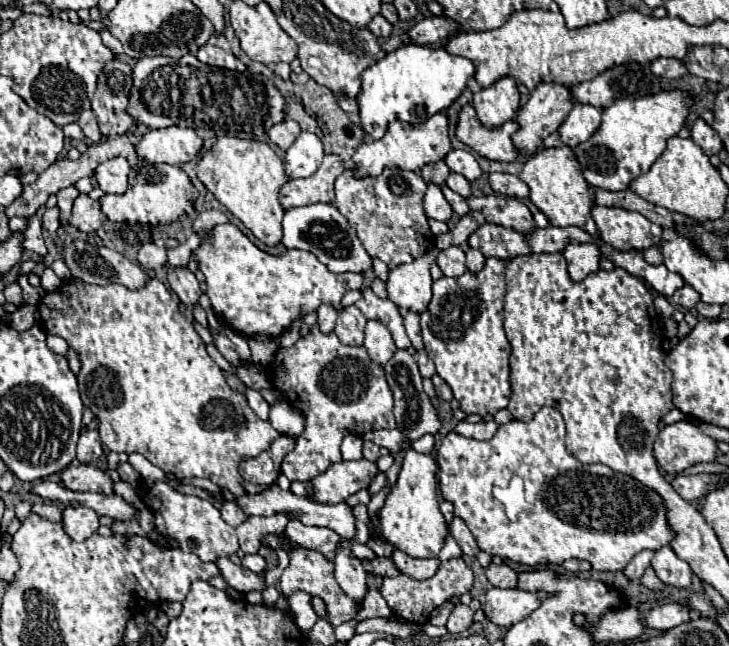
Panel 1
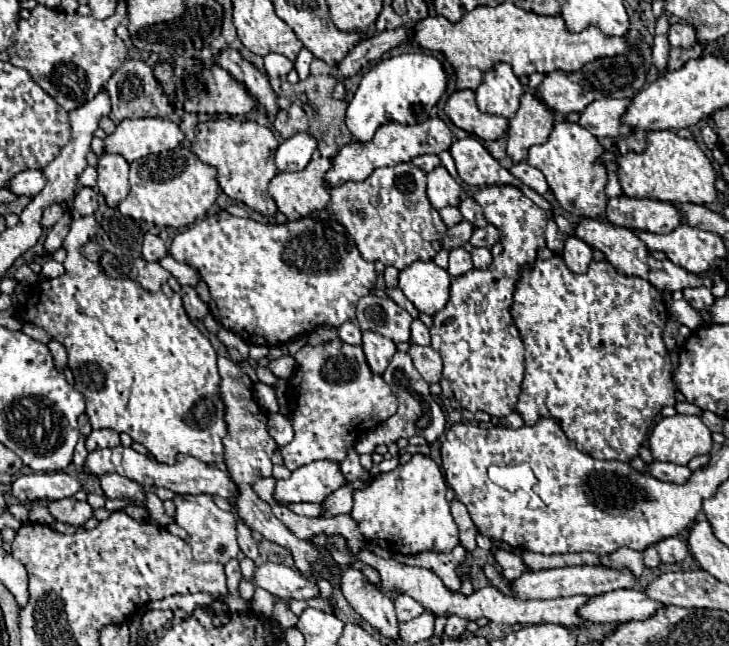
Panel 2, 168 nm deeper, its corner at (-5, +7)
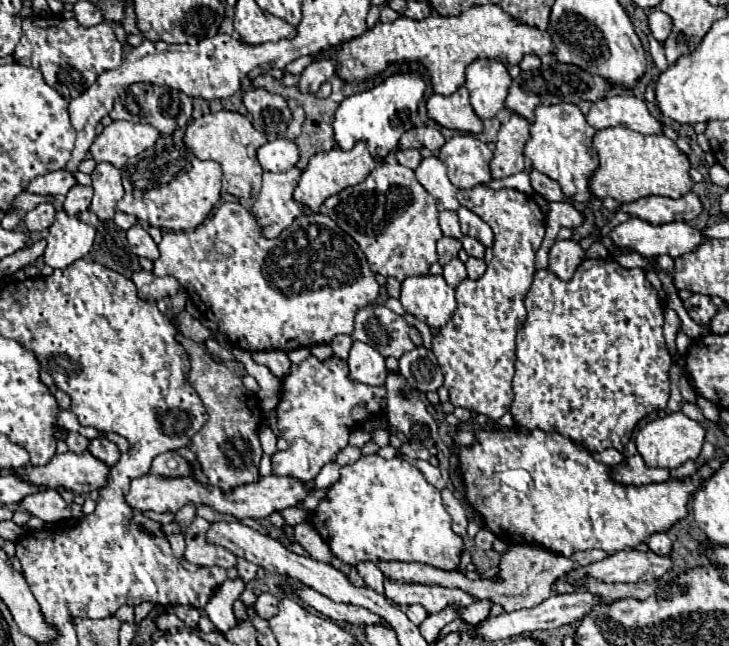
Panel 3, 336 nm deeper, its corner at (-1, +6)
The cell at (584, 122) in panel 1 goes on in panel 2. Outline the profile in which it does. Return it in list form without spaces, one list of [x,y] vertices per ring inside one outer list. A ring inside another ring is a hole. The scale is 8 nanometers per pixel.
[[[617,98],[595,100],[583,110],[579,124],[599,140],[625,136],[627,132],[631,132],[631,128],[627,128],[627,124],[623,124],[621,118],[623,112],[629,108],[629,104],[631,100],[617,100]]]

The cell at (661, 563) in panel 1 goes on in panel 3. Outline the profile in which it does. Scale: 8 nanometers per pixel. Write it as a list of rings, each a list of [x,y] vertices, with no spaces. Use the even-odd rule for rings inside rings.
[[[655,533],[655,535],[651,535],[649,537],[649,541],[647,541],[647,545],[649,545],[649,549],[653,551],[653,553],[657,553],[657,555],[661,555],[661,557],[667,557],[669,553],[671,553],[671,539],[665,535],[665,533]]]

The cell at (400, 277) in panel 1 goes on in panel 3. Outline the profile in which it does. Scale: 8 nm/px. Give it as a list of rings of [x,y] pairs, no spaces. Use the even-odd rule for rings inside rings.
[[[413,275],[401,283],[403,309],[439,329],[455,311],[455,291],[445,283],[443,275]]]

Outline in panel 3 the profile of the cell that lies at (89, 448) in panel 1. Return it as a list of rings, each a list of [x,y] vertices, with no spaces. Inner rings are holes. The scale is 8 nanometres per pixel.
[[[97,437],[97,439],[91,439],[89,443],[89,453],[93,453],[97,459],[109,463],[109,465],[115,465],[121,457],[117,445],[105,437]]]

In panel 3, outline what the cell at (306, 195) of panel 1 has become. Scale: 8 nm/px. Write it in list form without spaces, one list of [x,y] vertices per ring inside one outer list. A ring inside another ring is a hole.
[[[297,167],[283,173],[263,173],[263,187],[251,213],[261,225],[265,237],[277,237],[307,209],[303,203],[293,199],[301,173],[303,169]]]

